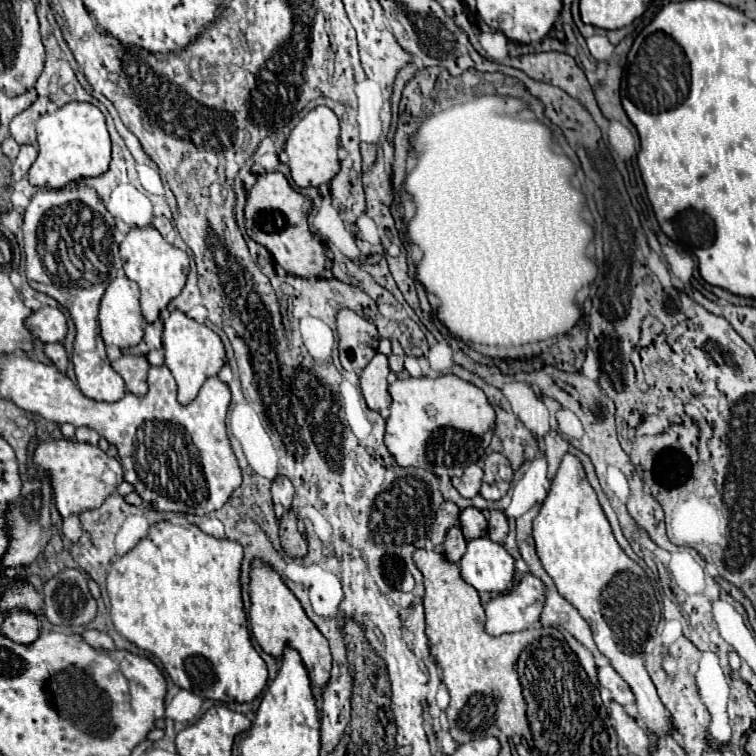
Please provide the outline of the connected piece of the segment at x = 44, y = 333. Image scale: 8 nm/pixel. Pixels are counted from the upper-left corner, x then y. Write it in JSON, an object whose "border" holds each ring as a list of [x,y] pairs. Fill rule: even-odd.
{"border":[[[42,306],[40,310],[32,312],[24,326],[30,330],[30,334],[42,342],[62,342],[66,336],[66,316],[52,306]]]}

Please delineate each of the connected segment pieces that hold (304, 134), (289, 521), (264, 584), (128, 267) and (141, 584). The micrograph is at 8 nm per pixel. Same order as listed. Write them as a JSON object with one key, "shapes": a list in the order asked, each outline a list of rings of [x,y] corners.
{"shapes":[[[[316,106],[314,110],[310,110],[290,132],[288,140],[286,140],[286,154],[288,154],[288,166],[292,172],[292,180],[296,186],[300,188],[308,188],[308,186],[320,186],[324,182],[330,182],[338,170],[340,170],[340,162],[338,162],[338,118],[336,114],[328,108],[328,106]]],[[[286,512],[280,520],[280,544],[290,558],[304,558],[308,552],[308,544],[298,532],[294,512]]],[[[254,566],[250,576],[252,576],[252,582],[250,582],[250,596],[252,596],[250,624],[252,624],[252,632],[254,632],[256,642],[260,644],[260,648],[266,654],[274,656],[276,660],[280,660],[284,656],[286,648],[294,648],[300,654],[306,670],[310,672],[314,698],[320,698],[328,680],[330,680],[330,668],[332,668],[328,640],[308,620],[298,598],[288,590],[288,586],[282,582],[282,578],[272,568]]],[[[148,226],[148,228],[132,228],[128,232],[124,242],[120,244],[120,256],[124,260],[126,276],[140,286],[142,316],[150,324],[156,322],[160,318],[160,312],[168,308],[168,304],[182,292],[186,284],[188,270],[190,270],[188,254],[168,244],[156,228]]],[[[170,522],[150,526],[146,538],[138,542],[128,554],[116,560],[108,572],[110,616],[116,630],[138,648],[152,652],[162,664],[176,686],[210,698],[214,702],[252,702],[266,686],[268,670],[264,660],[252,646],[248,634],[248,620],[242,600],[240,568],[244,550],[238,542],[218,540],[204,534],[198,526],[182,528]]]]}

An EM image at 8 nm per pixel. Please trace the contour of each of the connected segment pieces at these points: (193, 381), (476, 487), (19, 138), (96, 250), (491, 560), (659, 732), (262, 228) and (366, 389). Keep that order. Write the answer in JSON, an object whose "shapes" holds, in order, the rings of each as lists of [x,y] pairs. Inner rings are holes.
{"shapes":[[[[174,310],[168,320],[164,322],[164,334],[162,334],[162,344],[166,350],[166,366],[176,378],[178,384],[178,402],[182,406],[188,406],[200,392],[202,384],[216,376],[220,368],[224,366],[224,344],[218,334],[214,334],[206,324],[198,324],[196,320],[188,318],[186,314]]],[[[470,464],[460,478],[454,478],[452,484],[464,498],[474,498],[480,492],[482,482],[482,468],[478,464]]],[[[38,98],[30,108],[26,108],[24,112],[20,112],[12,122],[10,122],[10,134],[12,138],[24,146],[24,144],[32,144],[36,146],[36,132],[34,132],[34,124],[36,120],[46,114],[46,104],[48,98]]],[[[90,188],[78,190],[44,190],[38,192],[30,206],[24,212],[24,252],[26,252],[26,278],[28,284],[52,296],[60,306],[64,306],[74,320],[76,338],[74,338],[74,354],[72,364],[76,372],[76,384],[86,398],[96,402],[118,402],[126,394],[124,380],[116,374],[106,358],[106,348],[100,338],[98,328],[98,306],[108,288],[108,284],[116,278],[116,272],[122,268],[122,260],[118,256],[118,246],[112,242],[114,220]],[[80,240],[88,240],[80,246]],[[48,244],[54,246],[54,258],[58,264],[56,272],[48,272],[44,268],[42,250]]],[[[486,536],[468,542],[458,568],[464,582],[478,592],[506,592],[512,588],[514,558],[502,544]]],[[[572,454],[562,458],[552,488],[534,518],[534,542],[542,568],[554,580],[560,596],[564,596],[588,622],[598,650],[632,688],[646,728],[656,736],[664,736],[670,730],[668,712],[642,660],[642,638],[644,642],[648,640],[650,626],[658,618],[660,606],[646,572],[618,546],[596,492],[586,480],[580,460]]],[[[266,172],[258,176],[258,182],[248,192],[244,208],[244,226],[248,236],[262,244],[288,274],[300,278],[316,278],[326,266],[324,244],[308,230],[308,212],[312,200],[296,192],[282,172]]],[[[376,354],[360,374],[362,396],[370,410],[384,410],[390,406],[388,394],[388,360],[384,354]]]]}

